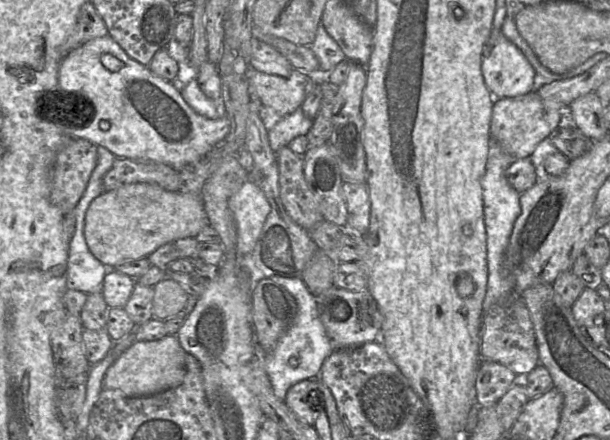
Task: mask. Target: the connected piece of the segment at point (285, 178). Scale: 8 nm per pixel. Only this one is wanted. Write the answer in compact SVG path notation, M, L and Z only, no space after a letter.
M288 146L280 148L276 156L282 204L291 219L308 231L324 218L304 177L303 157L295 154Z

